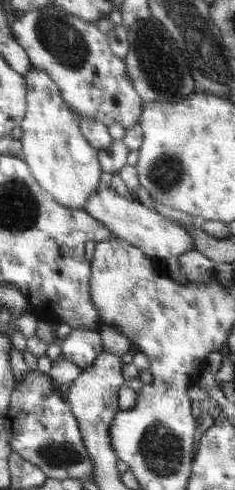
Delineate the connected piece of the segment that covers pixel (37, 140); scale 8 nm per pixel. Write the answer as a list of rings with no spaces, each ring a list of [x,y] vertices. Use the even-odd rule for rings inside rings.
[[[31,64],[25,72],[26,83],[26,113],[21,121],[23,130],[21,145],[23,160],[30,169],[30,174],[37,184],[47,191],[55,201],[71,208],[83,209],[87,200],[98,190],[102,169],[98,161],[98,151],[95,150],[80,131],[80,118],[69,108],[61,97],[59,86],[51,79],[45,70]]]

